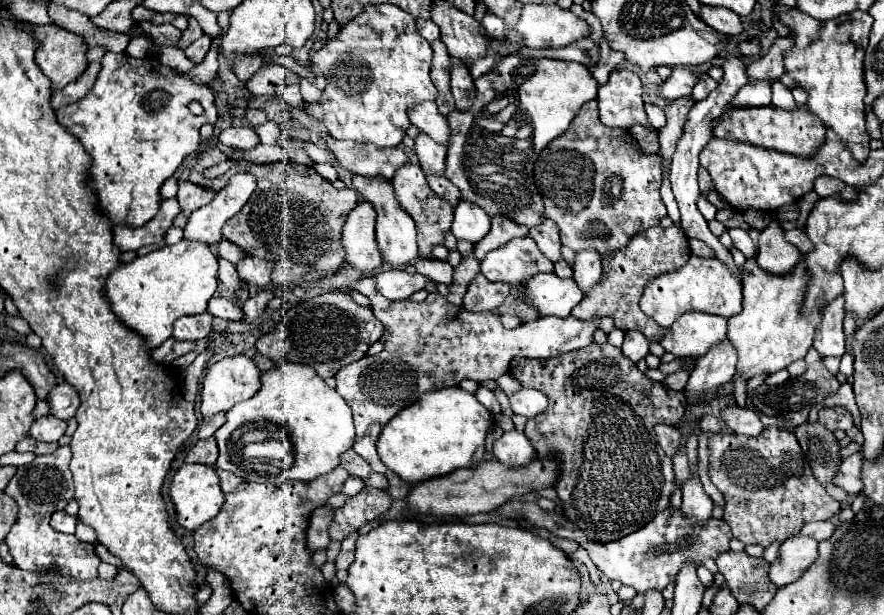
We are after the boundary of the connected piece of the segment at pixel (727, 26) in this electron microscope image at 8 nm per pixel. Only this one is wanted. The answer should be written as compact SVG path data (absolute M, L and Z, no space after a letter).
M700 6L700 14L702 22L706 22L708 26L712 26L716 32L724 34L724 36L738 36L742 32L742 22L740 16L736 16L734 12L726 10L726 8L714 8L714 6Z

